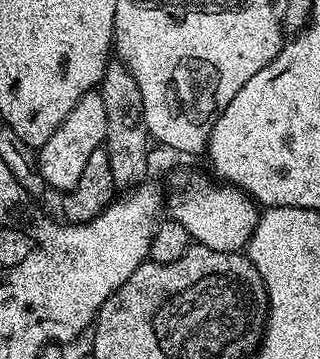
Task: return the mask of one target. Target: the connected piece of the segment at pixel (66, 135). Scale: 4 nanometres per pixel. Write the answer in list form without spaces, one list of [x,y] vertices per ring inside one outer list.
[[[98,92],[84,94],[74,108],[70,108],[70,116],[54,128],[54,136],[46,140],[38,148],[40,172],[47,185],[54,191],[67,192],[78,184],[82,176],[82,168],[90,157],[90,152],[101,149],[106,136],[106,104],[102,104],[102,96]]]

